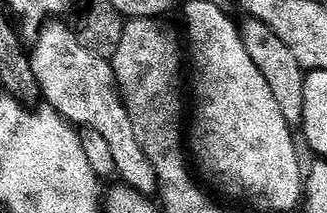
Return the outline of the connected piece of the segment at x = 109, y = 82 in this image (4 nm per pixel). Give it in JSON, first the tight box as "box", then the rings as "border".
{"box":[29,20,157,196],"border":[[[55,20],[44,25],[38,31],[39,39],[29,53],[31,71],[35,77],[38,93],[50,109],[55,110],[68,122],[84,131],[92,130],[103,137],[107,150],[111,153],[111,162],[120,174],[122,185],[131,187],[137,193],[151,196],[156,193],[157,184],[154,180],[149,160],[131,131],[131,121],[127,110],[122,104],[121,95],[115,84],[115,72],[112,63],[106,58],[97,58],[85,52],[81,44],[77,44],[70,25]]]}

